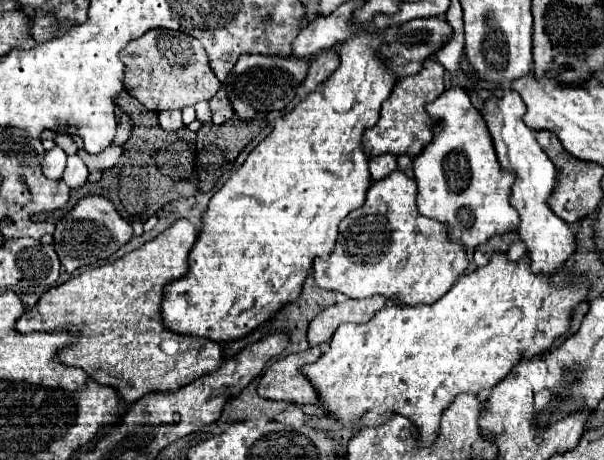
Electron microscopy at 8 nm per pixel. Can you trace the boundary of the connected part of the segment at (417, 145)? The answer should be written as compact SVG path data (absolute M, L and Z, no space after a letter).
M429 57L417 75L399 79L391 97L383 103L377 125L365 131L363 145L365 145L367 153L369 155L379 155L379 153L403 155L403 153L407 153L411 157L419 155L433 139L433 121L427 115L425 105L435 101L443 91L445 91L445 69L435 57Z

